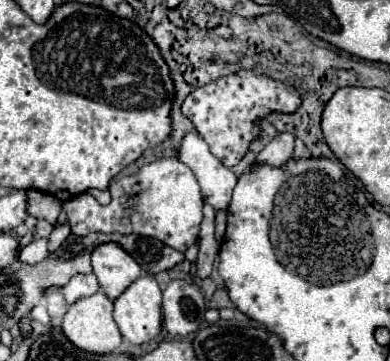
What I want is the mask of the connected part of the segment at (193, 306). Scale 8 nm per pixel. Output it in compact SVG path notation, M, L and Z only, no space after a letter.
M171 281L163 291L163 325L173 337L187 337L205 327L205 299L199 287Z

